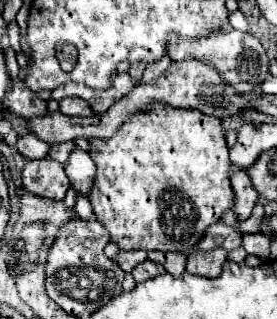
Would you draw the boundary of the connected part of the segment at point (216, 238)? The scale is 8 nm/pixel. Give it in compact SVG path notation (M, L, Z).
M215 223L215 225L207 227L207 231L203 233L201 241L195 247L201 251L211 251L217 247L223 247L225 251L233 251L233 249L241 247L241 233L235 227Z

